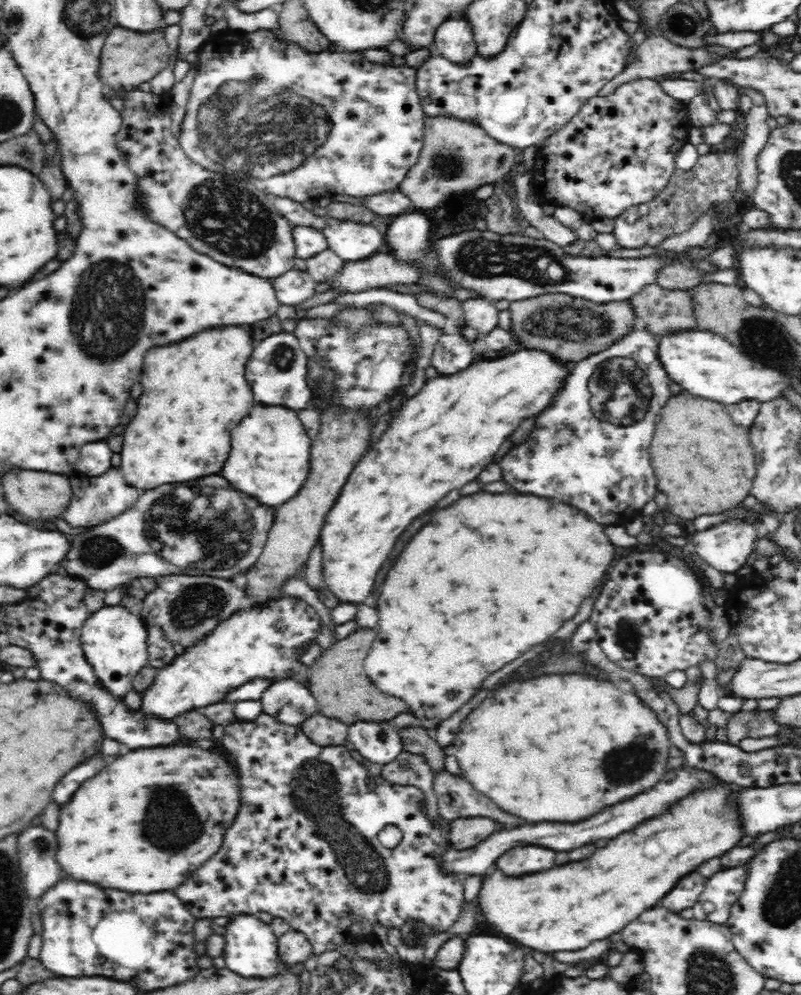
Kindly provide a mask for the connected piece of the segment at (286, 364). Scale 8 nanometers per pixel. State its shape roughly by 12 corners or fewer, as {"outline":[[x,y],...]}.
{"outline":[[282,330],[256,342],[254,400],[298,411],[314,396],[308,355]]}

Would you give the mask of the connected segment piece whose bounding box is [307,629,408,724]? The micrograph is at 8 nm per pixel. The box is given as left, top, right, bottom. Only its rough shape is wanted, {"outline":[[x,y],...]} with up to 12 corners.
{"outline":[[358,629],[308,671],[318,712],[390,720],[406,702],[362,672],[376,632]]}

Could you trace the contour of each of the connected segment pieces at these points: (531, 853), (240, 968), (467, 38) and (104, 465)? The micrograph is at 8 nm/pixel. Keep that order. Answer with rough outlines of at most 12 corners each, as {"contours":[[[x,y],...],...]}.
{"contours":[[[518,846],[498,860],[510,876],[548,870],[556,852]],[[257,915],[231,917],[223,954],[243,977],[299,976]],[[466,16],[448,19],[434,36],[436,52],[467,63],[477,52]],[[107,440],[87,442],[75,468],[88,476],[110,470]]]}

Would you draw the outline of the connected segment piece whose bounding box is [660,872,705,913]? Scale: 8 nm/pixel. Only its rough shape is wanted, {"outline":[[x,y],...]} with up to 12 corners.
{"outline":[[690,872],[662,898],[673,913],[693,906],[704,887],[704,876]]}

